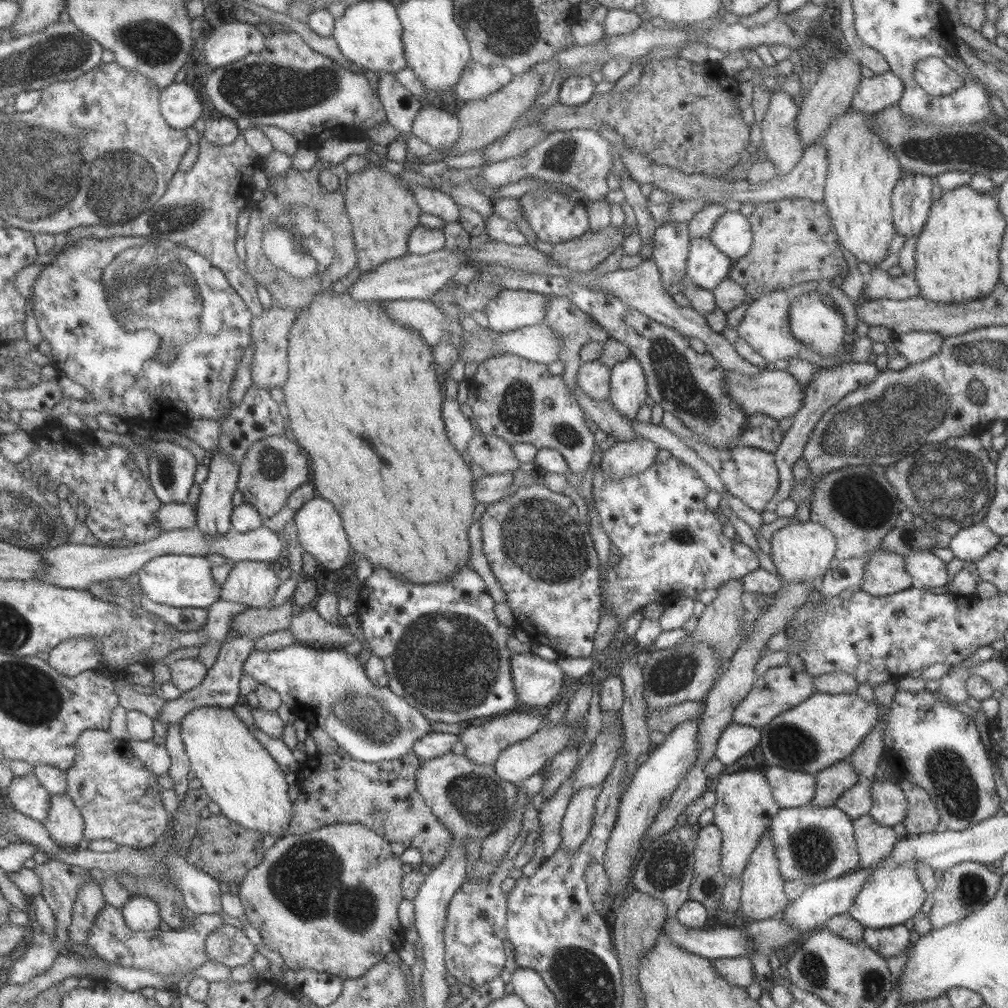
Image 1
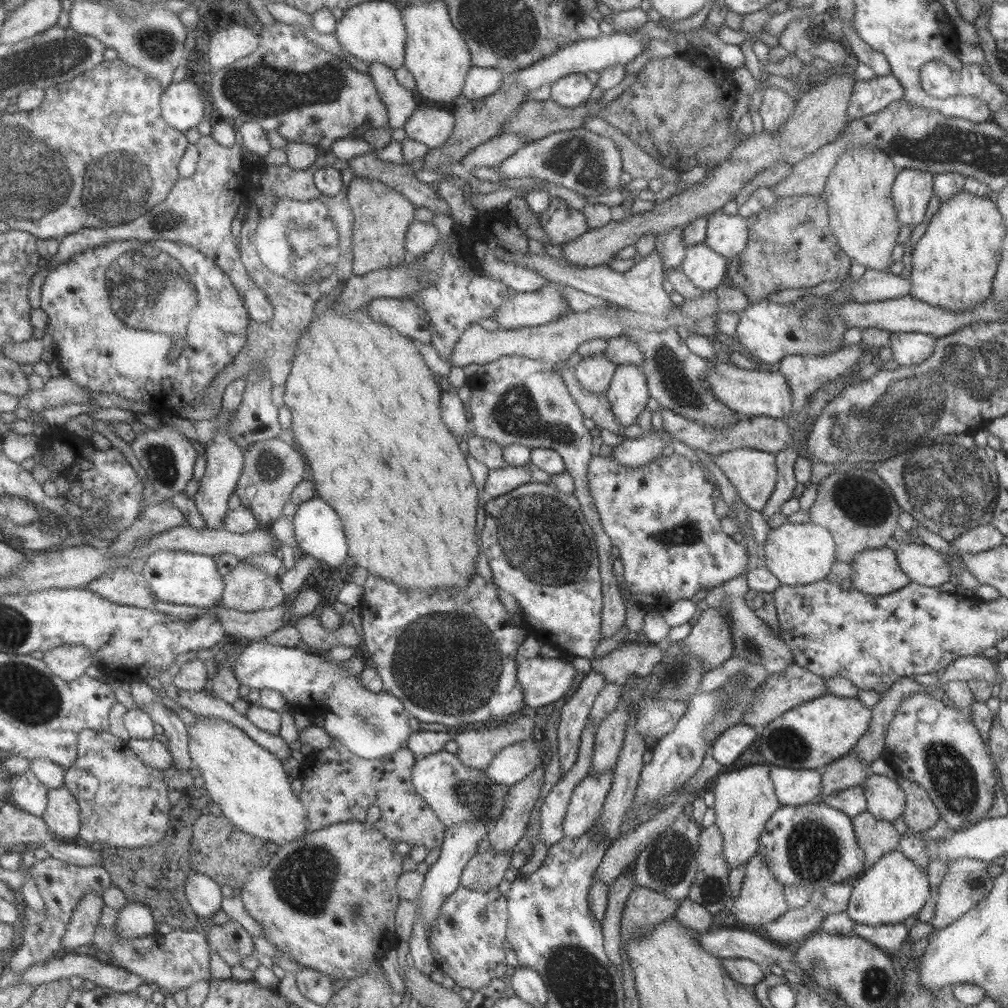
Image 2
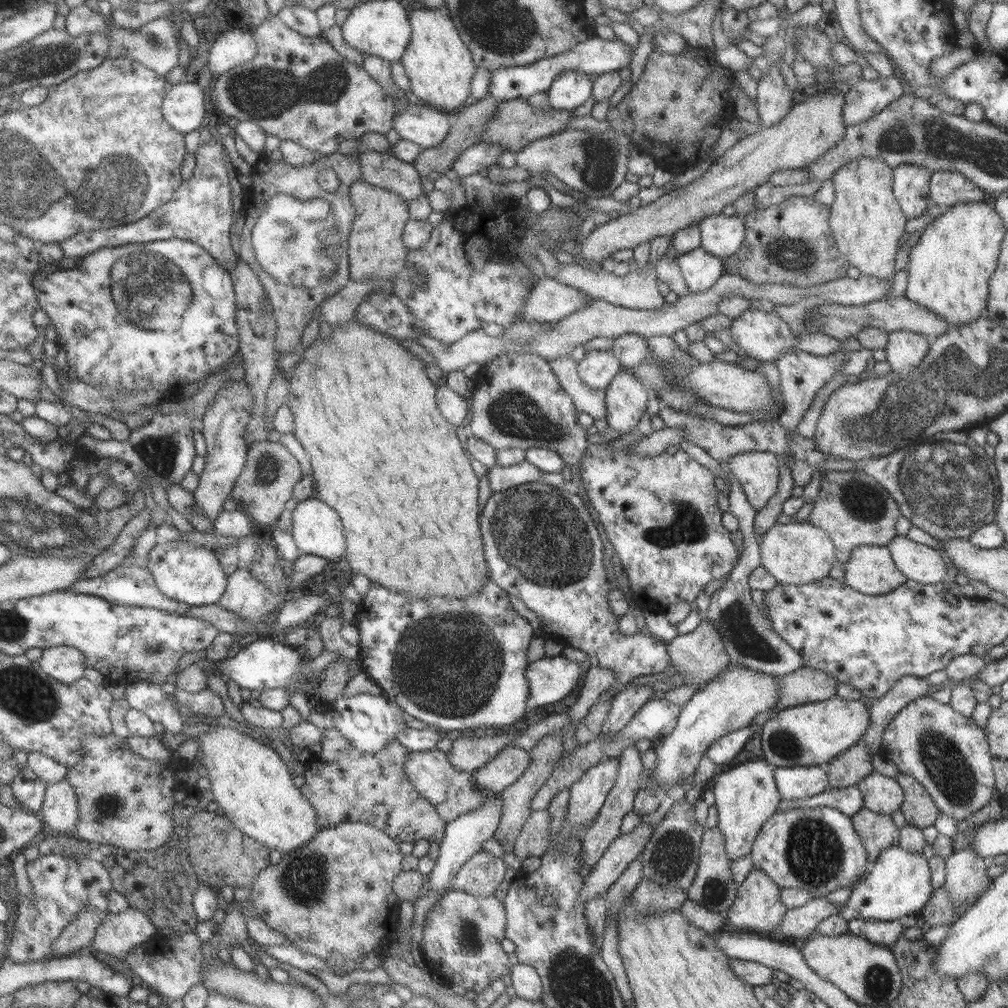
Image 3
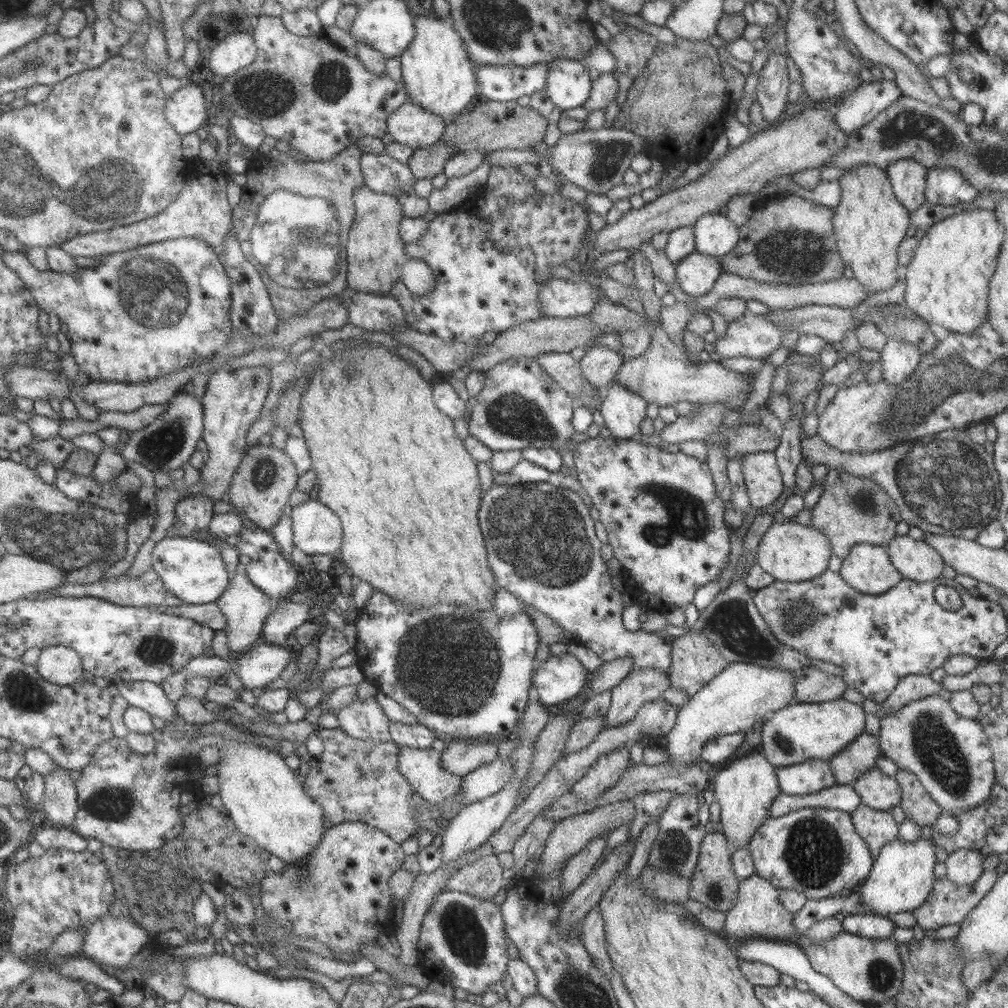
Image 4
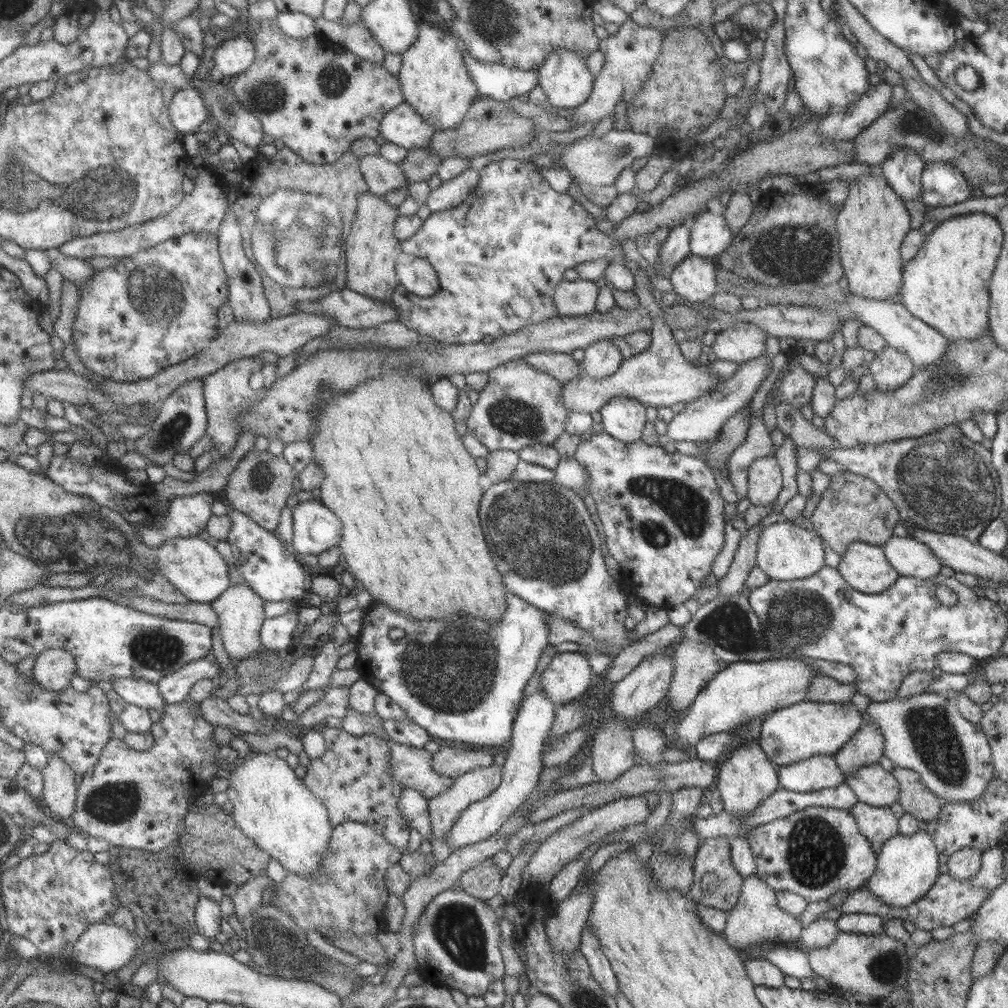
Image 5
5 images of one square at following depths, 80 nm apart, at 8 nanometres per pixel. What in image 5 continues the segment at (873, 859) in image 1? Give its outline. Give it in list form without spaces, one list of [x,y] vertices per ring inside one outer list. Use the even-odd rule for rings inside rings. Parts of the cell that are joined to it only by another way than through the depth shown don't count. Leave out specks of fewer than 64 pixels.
[[[857,802],[849,809],[859,832],[870,842],[871,850],[879,854],[883,843],[898,833],[898,819],[889,807],[871,806]]]

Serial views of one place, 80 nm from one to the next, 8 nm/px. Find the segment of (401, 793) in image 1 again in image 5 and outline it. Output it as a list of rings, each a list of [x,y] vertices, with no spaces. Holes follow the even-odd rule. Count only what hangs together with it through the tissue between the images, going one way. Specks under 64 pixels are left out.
[[[322,725],[318,728],[325,740],[325,753],[319,758],[311,759],[302,778],[305,787],[326,809],[332,826],[353,821],[370,826],[401,854],[407,852],[407,839],[410,828],[397,812],[397,802],[405,787],[401,787],[395,779],[391,779],[389,771],[389,745],[374,734],[363,734],[360,738],[351,736],[342,728],[329,728]]]

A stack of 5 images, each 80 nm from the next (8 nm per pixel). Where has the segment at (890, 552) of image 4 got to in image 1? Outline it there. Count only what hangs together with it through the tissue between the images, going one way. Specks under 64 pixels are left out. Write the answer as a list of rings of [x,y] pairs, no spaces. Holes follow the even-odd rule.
[[[920,550],[903,556],[904,569],[912,578],[912,586],[933,588],[945,586],[947,572],[945,563],[929,550]]]

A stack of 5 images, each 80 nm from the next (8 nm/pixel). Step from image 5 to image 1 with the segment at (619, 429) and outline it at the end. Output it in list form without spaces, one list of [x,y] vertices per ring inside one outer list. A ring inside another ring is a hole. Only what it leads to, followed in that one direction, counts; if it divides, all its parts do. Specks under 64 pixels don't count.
[[[630,355],[629,358],[614,364],[610,370],[610,390],[607,400],[621,416],[635,420],[639,407],[647,398],[646,379],[641,365]]]

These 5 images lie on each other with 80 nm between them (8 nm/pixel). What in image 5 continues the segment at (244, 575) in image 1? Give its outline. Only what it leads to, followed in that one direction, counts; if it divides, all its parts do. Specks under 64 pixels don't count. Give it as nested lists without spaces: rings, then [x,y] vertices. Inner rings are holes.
[[[244,581],[237,585],[229,585],[215,600],[208,602],[216,614],[216,626],[219,628],[222,647],[231,661],[247,659],[260,652],[259,629],[264,619],[263,603],[264,600],[259,598]]]

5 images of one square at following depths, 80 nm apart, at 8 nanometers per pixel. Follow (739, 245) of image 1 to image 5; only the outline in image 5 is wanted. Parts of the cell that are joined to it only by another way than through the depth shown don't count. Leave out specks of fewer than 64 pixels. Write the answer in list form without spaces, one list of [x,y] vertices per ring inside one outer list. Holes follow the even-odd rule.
[[[707,210],[699,212],[689,223],[689,256],[716,258],[731,244],[734,233],[729,230],[724,215],[715,215]]]

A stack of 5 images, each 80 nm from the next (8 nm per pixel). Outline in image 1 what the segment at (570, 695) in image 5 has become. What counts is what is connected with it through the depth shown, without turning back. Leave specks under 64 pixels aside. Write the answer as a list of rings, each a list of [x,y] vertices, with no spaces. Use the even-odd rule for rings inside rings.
[[[510,653],[511,680],[516,688],[517,700],[527,706],[545,706],[559,698],[566,674],[554,661],[539,658],[533,653]]]

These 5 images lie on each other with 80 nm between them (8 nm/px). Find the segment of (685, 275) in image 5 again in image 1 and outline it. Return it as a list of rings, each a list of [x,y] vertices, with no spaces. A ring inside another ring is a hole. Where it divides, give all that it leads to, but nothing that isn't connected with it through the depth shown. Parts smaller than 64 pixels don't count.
[[[709,238],[689,240],[686,262],[687,279],[711,292],[727,277],[733,264],[732,259],[715,249]]]

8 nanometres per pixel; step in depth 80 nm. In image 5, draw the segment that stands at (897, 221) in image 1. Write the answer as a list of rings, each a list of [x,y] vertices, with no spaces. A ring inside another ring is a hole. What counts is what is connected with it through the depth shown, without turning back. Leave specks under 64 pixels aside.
[[[897,147],[880,162],[880,173],[885,182],[904,200],[920,198],[920,174],[924,160],[909,147]]]

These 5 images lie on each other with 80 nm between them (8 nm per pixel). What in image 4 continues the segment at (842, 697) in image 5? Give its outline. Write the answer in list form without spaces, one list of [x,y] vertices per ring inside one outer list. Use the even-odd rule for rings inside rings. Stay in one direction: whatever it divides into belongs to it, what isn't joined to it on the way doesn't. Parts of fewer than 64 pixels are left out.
[[[815,667],[795,671],[795,702],[817,703],[842,698],[846,684],[840,677],[823,673]]]

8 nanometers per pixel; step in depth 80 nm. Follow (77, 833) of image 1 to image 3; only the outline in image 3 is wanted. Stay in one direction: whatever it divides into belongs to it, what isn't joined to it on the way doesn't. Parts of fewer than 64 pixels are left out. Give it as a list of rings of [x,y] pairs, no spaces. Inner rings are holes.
[[[65,777],[46,784],[43,804],[39,811],[46,830],[71,835],[75,832],[78,803],[75,792]]]

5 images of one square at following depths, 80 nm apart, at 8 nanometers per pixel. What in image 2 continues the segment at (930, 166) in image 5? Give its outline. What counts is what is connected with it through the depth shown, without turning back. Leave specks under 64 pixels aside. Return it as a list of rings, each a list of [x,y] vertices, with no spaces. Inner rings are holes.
[[[957,172],[932,175],[932,190],[940,202],[959,194],[961,191],[977,197],[983,197],[989,191],[985,185],[972,176],[963,176]]]

